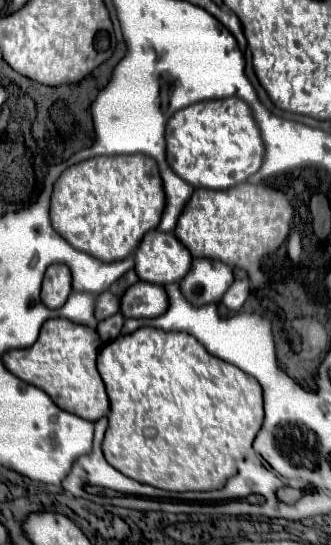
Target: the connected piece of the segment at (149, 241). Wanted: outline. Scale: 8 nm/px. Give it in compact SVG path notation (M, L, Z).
M152 229L142 237L134 253L134 271L140 281L166 285L180 281L190 261L192 255L172 233Z

